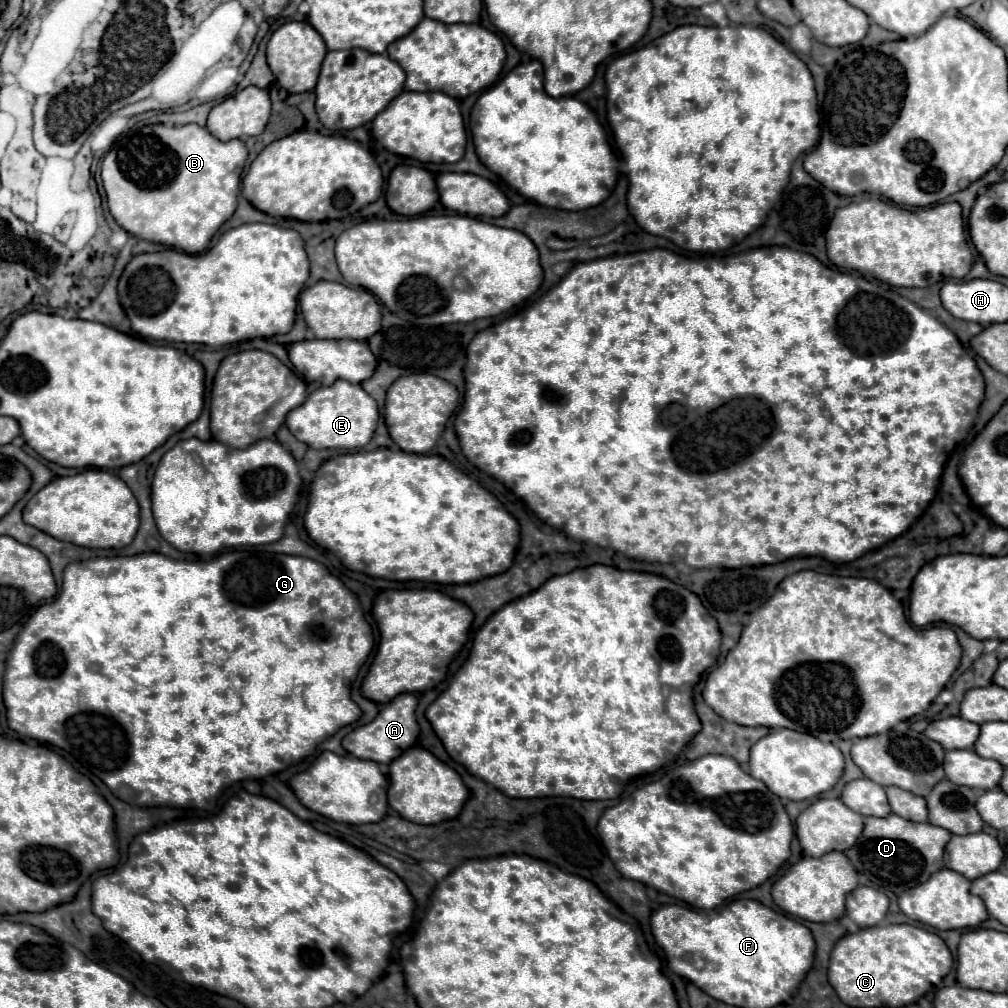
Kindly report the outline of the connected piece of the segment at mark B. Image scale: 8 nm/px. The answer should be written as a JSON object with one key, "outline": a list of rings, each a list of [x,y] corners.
{"outline":[[[196,123],[166,127],[144,125],[120,135],[102,161],[102,183],[108,197],[108,209],[122,229],[146,241],[162,243],[184,253],[202,253],[208,249],[214,233],[232,217],[238,205],[240,175],[246,165],[246,145],[240,139],[220,143],[206,127]]]}

